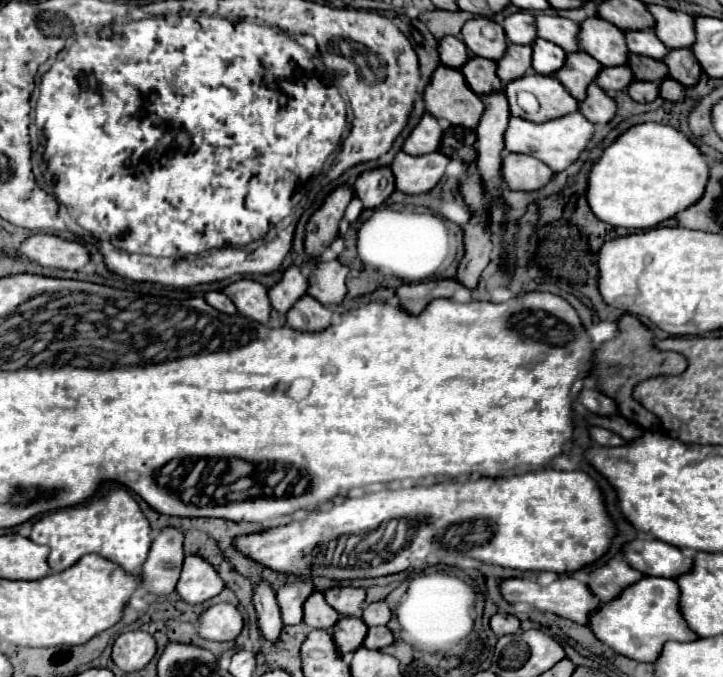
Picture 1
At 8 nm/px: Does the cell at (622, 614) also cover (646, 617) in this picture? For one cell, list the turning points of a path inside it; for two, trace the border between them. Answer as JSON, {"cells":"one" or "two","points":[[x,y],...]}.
{"cells":"one","points":[[637,623]]}

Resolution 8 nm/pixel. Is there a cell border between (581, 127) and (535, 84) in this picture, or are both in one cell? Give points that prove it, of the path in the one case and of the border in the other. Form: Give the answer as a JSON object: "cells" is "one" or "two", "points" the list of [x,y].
{"cells":"two","points":[[511,116],[527,119],[528,121],[533,120],[533,122],[540,124],[568,116],[570,113],[579,112]]}

